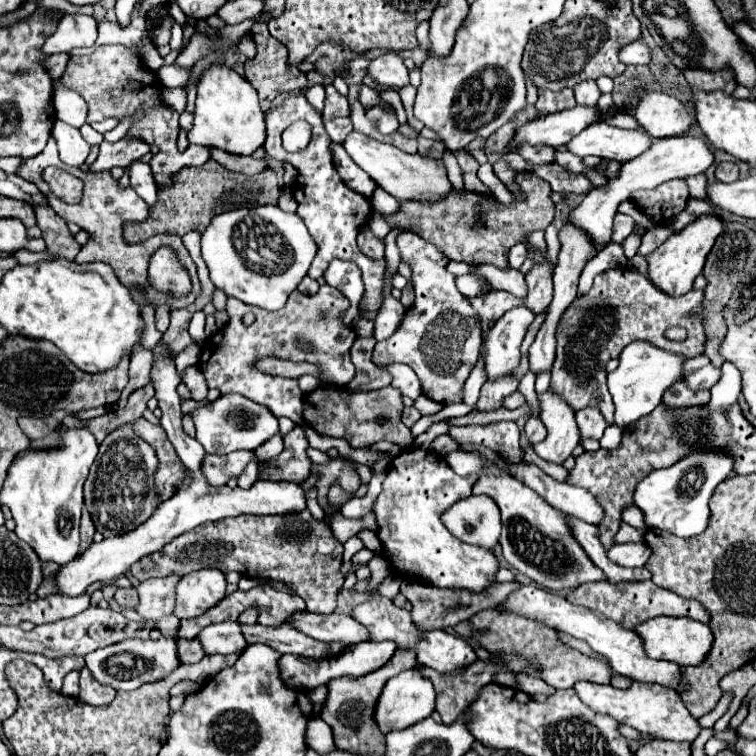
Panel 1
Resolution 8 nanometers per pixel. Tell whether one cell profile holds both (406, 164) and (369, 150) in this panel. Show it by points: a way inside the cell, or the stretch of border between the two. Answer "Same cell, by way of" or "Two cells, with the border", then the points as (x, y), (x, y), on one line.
Same cell, by way of (389, 160)

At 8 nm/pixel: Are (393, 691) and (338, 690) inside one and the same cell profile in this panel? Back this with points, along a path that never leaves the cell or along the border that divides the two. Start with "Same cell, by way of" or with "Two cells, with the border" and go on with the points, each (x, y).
Two cells, with the border (382, 731), (374, 720), (374, 710), (377, 708), (377, 701), (381, 696), (383, 687), (395, 675), (418, 666)

